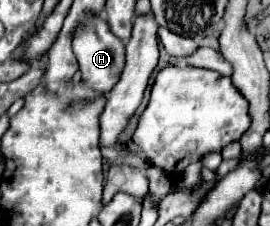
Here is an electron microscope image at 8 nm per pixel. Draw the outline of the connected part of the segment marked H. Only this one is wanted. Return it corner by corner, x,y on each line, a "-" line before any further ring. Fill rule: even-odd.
90,17
86,19
86,23
82,23
82,27
78,29
74,41
72,41
72,49
74,55
80,63
80,73
82,73
82,81
96,91
102,97
108,97
108,93
112,91
112,87
118,83
120,73
124,69
124,43
118,41
118,37
114,37
110,33
110,27
106,25
104,19
100,17

